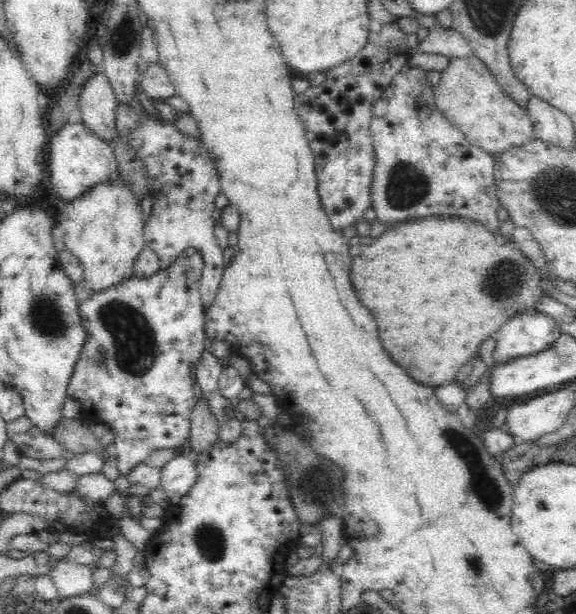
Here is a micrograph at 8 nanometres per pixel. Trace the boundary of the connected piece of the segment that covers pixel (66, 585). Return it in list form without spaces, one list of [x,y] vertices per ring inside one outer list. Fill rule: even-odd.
[[[62,558],[57,560],[55,567],[50,570],[45,568],[56,587],[58,598],[69,598],[81,594],[90,594],[95,585],[91,579],[94,567],[79,565]]]

